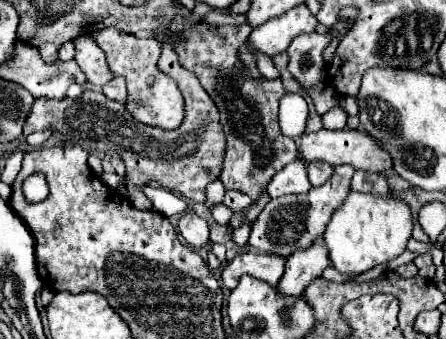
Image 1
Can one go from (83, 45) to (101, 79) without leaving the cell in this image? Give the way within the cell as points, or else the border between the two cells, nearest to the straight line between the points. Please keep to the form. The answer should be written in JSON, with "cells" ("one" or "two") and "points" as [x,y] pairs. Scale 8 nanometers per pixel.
{"cells":"one","points":[[101,77]]}

